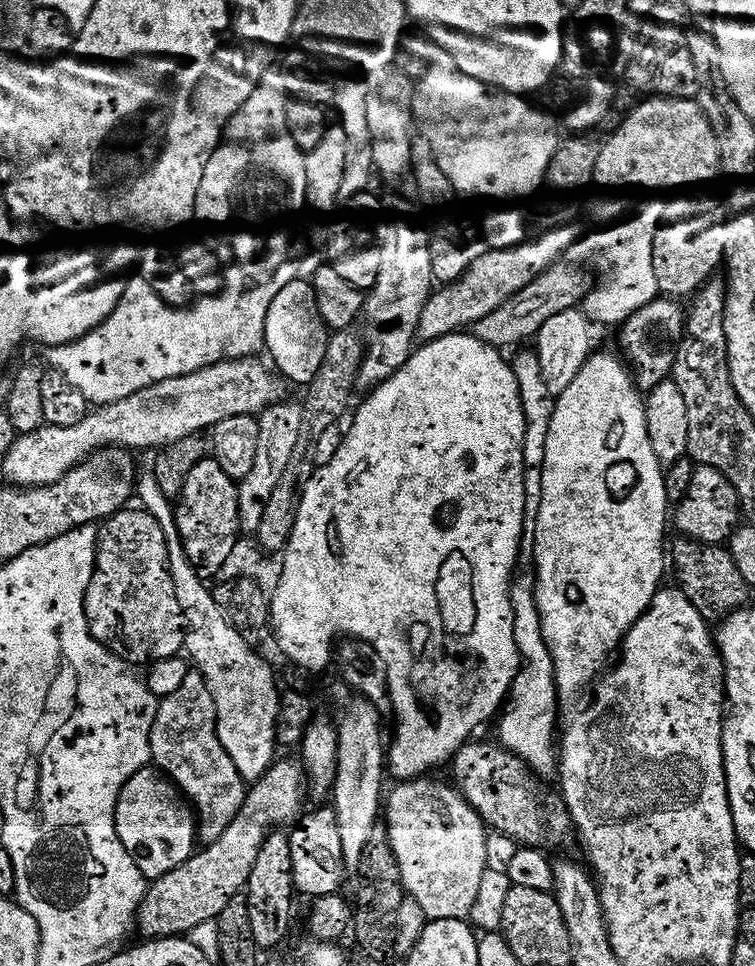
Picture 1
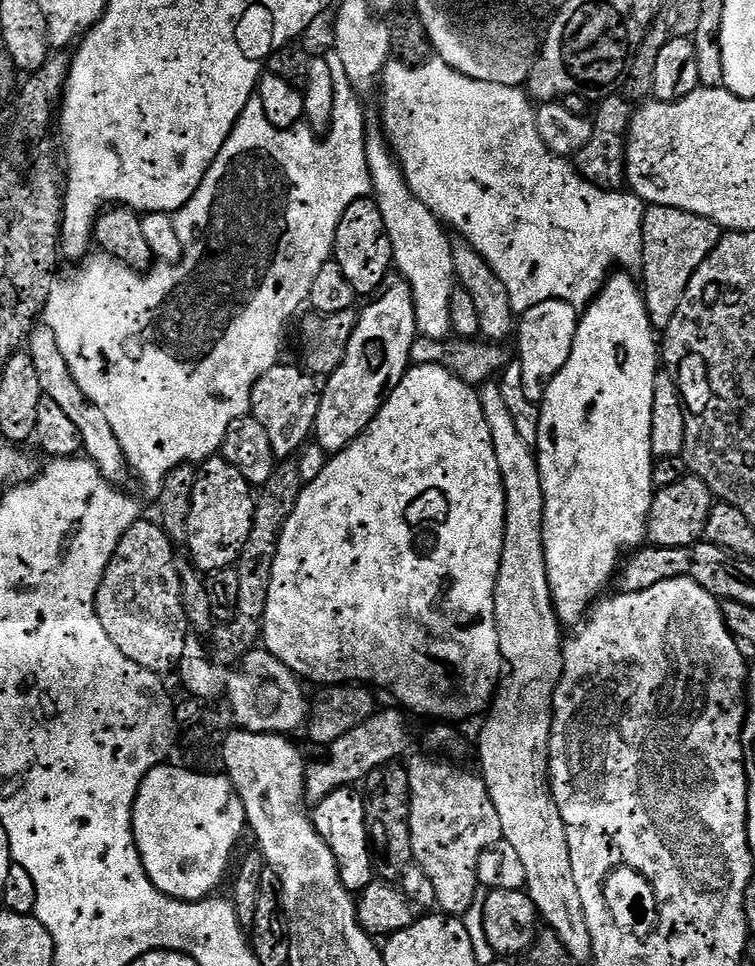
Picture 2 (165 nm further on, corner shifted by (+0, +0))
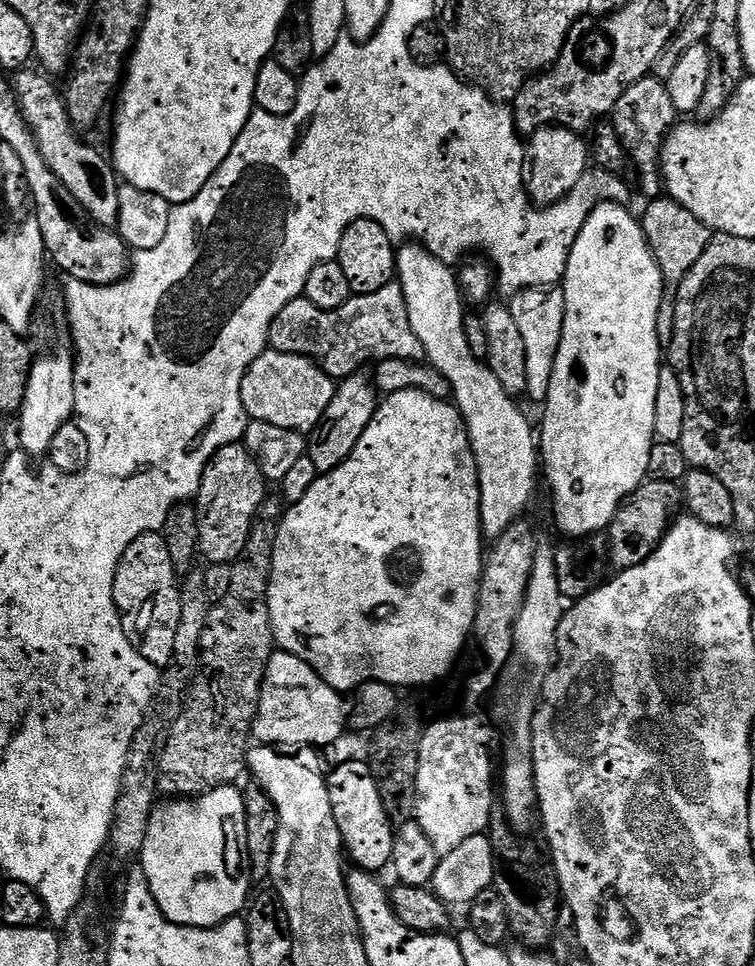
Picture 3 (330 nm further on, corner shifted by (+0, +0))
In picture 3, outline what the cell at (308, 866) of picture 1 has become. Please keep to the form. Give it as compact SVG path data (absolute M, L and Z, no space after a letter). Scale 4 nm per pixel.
M363 759L348 760L340 764L332 773L327 773L328 793L330 794L330 806L334 806L334 822L338 822L340 831L340 843L347 859L352 860L357 869L362 872L380 874L383 868L387 869L392 862L394 854L394 824L391 824L390 813L386 806L382 806L382 794L378 794L378 782L374 778L372 768Z

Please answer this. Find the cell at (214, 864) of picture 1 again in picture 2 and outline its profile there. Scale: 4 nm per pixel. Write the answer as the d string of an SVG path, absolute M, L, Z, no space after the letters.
M399 707L396 708L388 708L385 712L383 710L373 712L370 718L354 726L350 734L342 734L342 738L333 742L327 749L328 757L325 760L307 765L304 774L304 795L309 801L319 802L339 788L359 785L367 781L369 774L378 770L378 766L401 759L400 755L407 750L412 736L408 733L409 717Z

